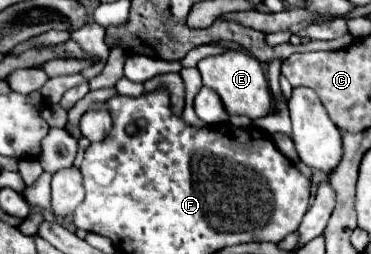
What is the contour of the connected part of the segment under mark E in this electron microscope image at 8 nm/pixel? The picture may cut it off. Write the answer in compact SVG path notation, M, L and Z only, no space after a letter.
M227 51L219 57L207 57L199 61L197 69L201 71L203 85L219 93L219 99L227 115L245 115L249 119L265 117L271 111L271 93L261 69L261 63L245 51Z

